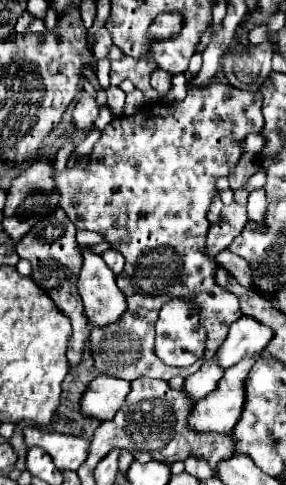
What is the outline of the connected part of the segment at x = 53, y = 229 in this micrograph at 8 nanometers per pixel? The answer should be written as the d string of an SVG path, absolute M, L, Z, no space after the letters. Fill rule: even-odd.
M57 209L53 215L39 219L33 225L33 229L25 235L25 239L21 239L21 243L17 243L17 255L21 259L27 259L33 267L31 279L41 289L45 289L45 293L55 301L59 311L71 319L73 335L71 335L69 347L67 347L67 359L69 359L71 367L77 367L81 363L85 343L89 339L89 323L85 323L85 315L81 315L81 297L77 293L77 279L79 279L81 265L83 265L83 257L81 257L81 247L75 241L75 231L77 229L67 219L67 215L61 209Z

